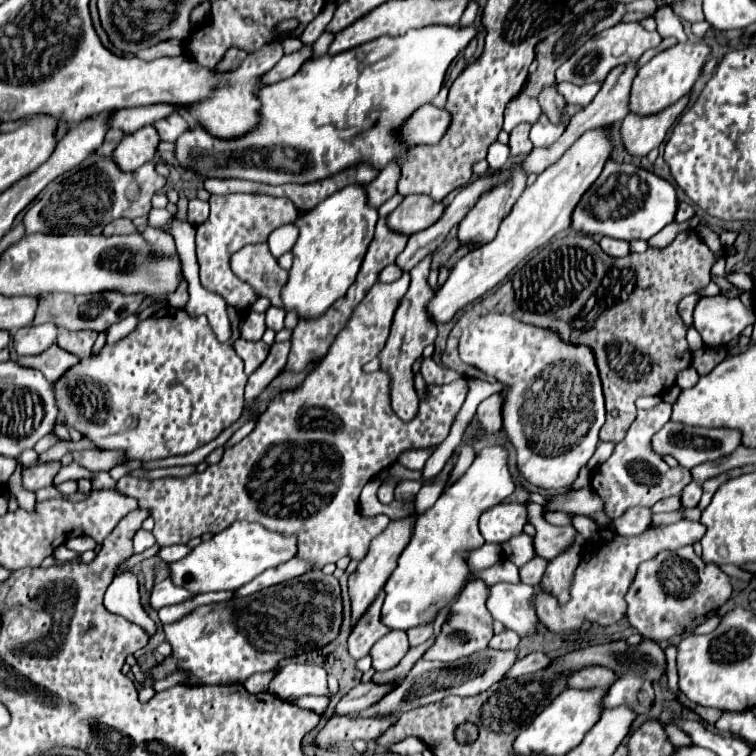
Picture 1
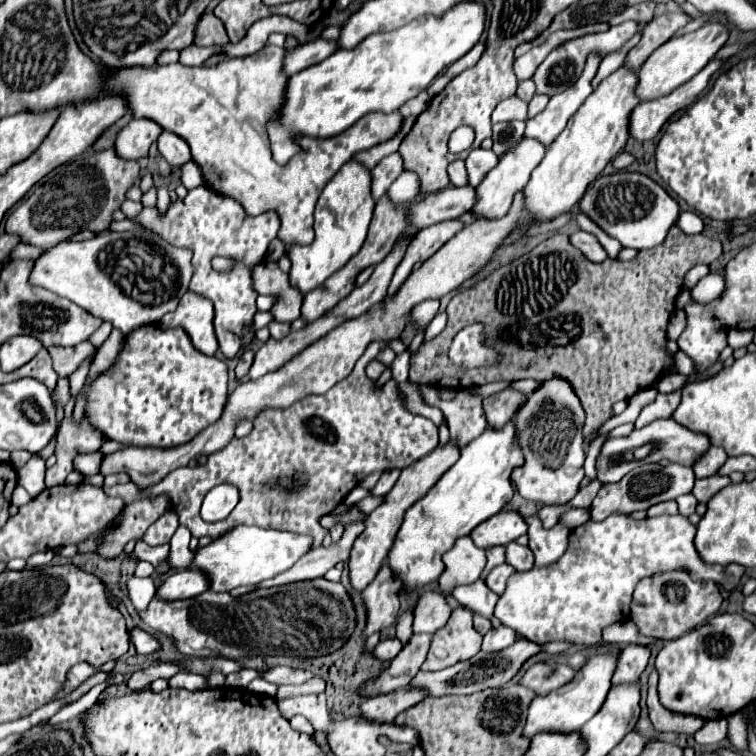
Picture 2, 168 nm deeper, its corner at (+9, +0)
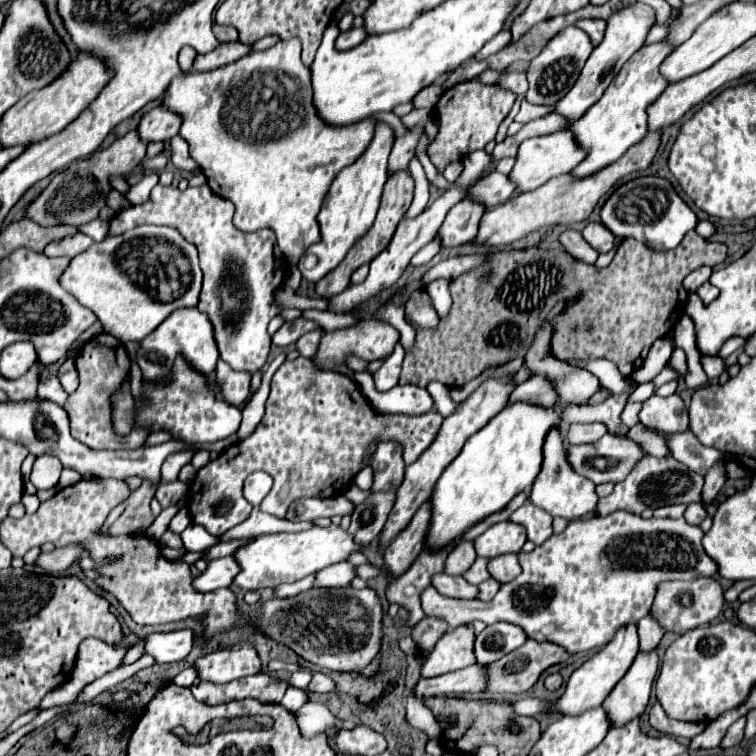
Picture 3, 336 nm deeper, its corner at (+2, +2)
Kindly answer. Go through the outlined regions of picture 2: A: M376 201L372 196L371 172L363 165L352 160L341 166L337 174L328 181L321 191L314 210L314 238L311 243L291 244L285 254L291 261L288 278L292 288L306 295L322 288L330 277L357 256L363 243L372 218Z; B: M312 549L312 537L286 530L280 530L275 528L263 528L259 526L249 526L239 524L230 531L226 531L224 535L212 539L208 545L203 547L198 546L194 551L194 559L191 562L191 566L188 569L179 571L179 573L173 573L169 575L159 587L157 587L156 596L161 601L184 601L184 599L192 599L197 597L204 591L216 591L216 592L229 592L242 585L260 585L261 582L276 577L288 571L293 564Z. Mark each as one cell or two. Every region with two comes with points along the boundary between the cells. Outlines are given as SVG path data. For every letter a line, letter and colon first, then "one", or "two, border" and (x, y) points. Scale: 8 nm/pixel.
A: one
B: two, border (188, 568), (195, 568), (199, 571), (206, 579), (209, 589)

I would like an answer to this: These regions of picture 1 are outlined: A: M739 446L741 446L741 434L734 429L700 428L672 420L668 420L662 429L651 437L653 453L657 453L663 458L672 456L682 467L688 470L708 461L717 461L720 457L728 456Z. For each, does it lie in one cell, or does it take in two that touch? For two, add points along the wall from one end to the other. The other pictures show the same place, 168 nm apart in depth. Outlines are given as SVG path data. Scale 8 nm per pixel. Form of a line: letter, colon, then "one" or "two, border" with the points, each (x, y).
A: one

